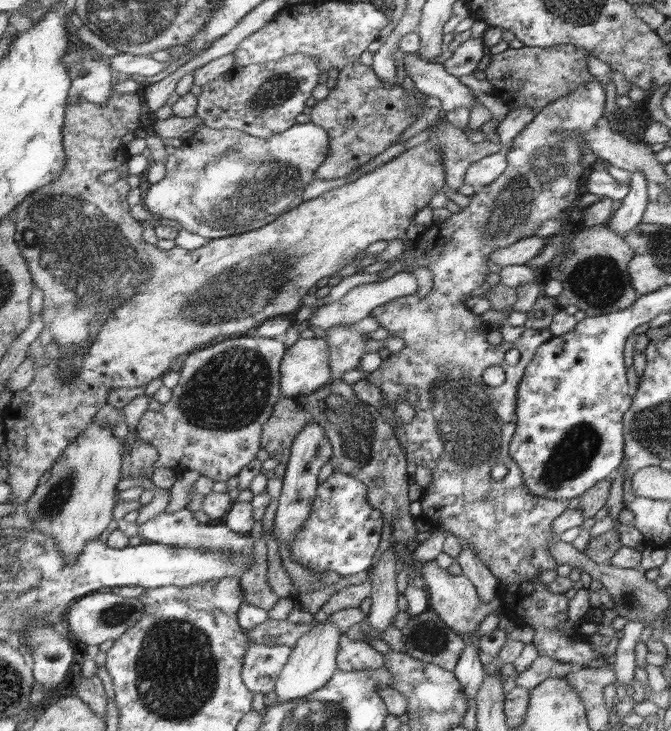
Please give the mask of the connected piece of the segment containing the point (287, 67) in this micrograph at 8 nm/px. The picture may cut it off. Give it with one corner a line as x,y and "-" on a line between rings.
296,53
268,63
244,66
242,69
232,68
216,80
202,86
198,99
198,113
195,115
205,126
214,129
234,129
258,138
268,138
280,134
296,124
296,117
304,112
306,102
318,85
320,65
316,57

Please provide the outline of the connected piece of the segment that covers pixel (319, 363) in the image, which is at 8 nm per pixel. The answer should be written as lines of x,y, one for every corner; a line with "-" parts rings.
299,337
285,354
279,371
279,383
284,397
296,398
323,388
333,374
327,340

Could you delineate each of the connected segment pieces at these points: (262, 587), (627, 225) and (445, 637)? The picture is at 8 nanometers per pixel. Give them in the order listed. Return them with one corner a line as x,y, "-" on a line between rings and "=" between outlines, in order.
255,520
250,534
254,540
253,555
255,560
252,568
246,570
239,577
239,583
244,588
244,601
260,609
270,611
281,598
278,598
268,585
268,578
266,577
268,550
261,520
=
642,171
632,173
629,180
630,193
622,200
620,208
607,220
606,225
616,234
626,236
641,223
648,206
647,181
=
433,611
410,617
401,631
409,656
452,672
468,641
448,628

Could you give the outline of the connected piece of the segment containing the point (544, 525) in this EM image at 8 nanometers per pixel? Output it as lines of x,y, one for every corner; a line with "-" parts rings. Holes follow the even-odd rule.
592,76
592,79
590,79
588,83
576,87
576,89
574,89
572,93
566,95
566,97
562,97
562,99
558,99
558,101
552,102
550,105
544,106
542,109
536,111
534,120
532,120
532,122
516,136
512,146
507,150
507,167
504,174
489,186
476,190
476,193
469,198
470,203
468,206
463,208
459,213
452,213
450,218
446,219
444,222
433,222
426,227
422,234
414,241
415,249
412,254
412,256
414,256
412,260
414,260
416,266
425,266
426,268
429,268
432,273
433,287
424,298
420,298
418,293
412,293
411,295
398,297
393,301
378,305
377,307
374,307
374,310
370,311
369,315
374,316
374,318
380,322
380,327
385,328
390,337
402,338
402,340
405,341
404,348
397,353
392,353
390,357
384,359
377,370
369,373
362,370
363,379
375,384
375,386
380,388
383,396
385,396
384,407
392,408
394,411
395,405
398,402
406,401
409,402
410,406
415,410
412,422
396,426
393,419
392,425
393,434
396,435
398,442
405,450
407,462
412,462
412,464
416,464
416,466
426,466
426,468
430,468
432,481
425,488
424,494
422,494
419,499
422,507
422,518
425,518
429,522
430,527
444,528
444,532
448,533
448,535
454,535
460,543
466,543
466,545
472,543
472,549
474,549
474,553
476,553
478,559
480,559
480,561
492,572
492,575
496,576
498,583
504,588
504,592
506,592
506,596
500,598
500,600
502,600
502,605
504,604
504,610
509,615
509,618
517,621
517,623
522,626
527,625
534,628
533,644
537,648
539,656
548,656
560,663
571,664
575,668
581,669
592,667
594,663
596,663
596,665
606,663
606,659
599,656
595,647
588,643
587,636
576,632
575,626
574,631
572,632
558,630
560,624
566,624
566,622
570,620
570,618
568,618
568,598
564,596
564,593
552,594
552,592
548,592
546,584
542,584
542,582
538,580
538,574
540,574
540,572
552,570
552,566
557,568
556,560
554,560
550,552
548,552
548,545
560,540
559,536
552,536
552,522
560,518
562,514
567,513
566,508
568,508
569,500
551,499
532,494
531,490
525,485
523,471
511,457
510,453
511,438
515,436
515,429
518,425
518,386
520,379
524,376
526,365
532,360
536,349
541,344
550,340
552,336
547,329
532,330
532,328
530,328
530,330
528,330
528,328
525,328
524,346
520,346
522,358
520,357
520,362
515,366
508,365
504,359
504,354
488,354
488,352
494,352
494,350
498,350
499,348
497,345
486,342
488,326
482,324
482,320
480,320
478,314
474,314
468,306
464,306
464,300
466,300
466,296
468,296
474,288
478,288
478,286
482,286
482,284
486,282
486,274
490,274
490,270
488,270
488,258
491,258
495,250
506,248
507,246
520,241
522,238
534,236
538,224
542,224
542,222
546,222
546,220
554,219
554,216
558,216
560,212
568,210
568,208
578,200
580,188
582,188
582,178
584,178
584,168
582,168
582,163
580,163
580,156
582,156
580,150
582,150
582,144
578,144
578,141
573,141
572,139
565,139
563,135
564,133
568,133
568,135
578,135
578,133
588,133
588,131
594,129
594,127
598,125
599,120
604,118
604,115
606,114
605,100
606,94
604,84
602,84
599,78
-
489,366
502,367
502,370
504,370
506,375
506,382
504,382
504,384
500,384
500,386
488,386
488,384
484,384
482,374
484,374
484,370

